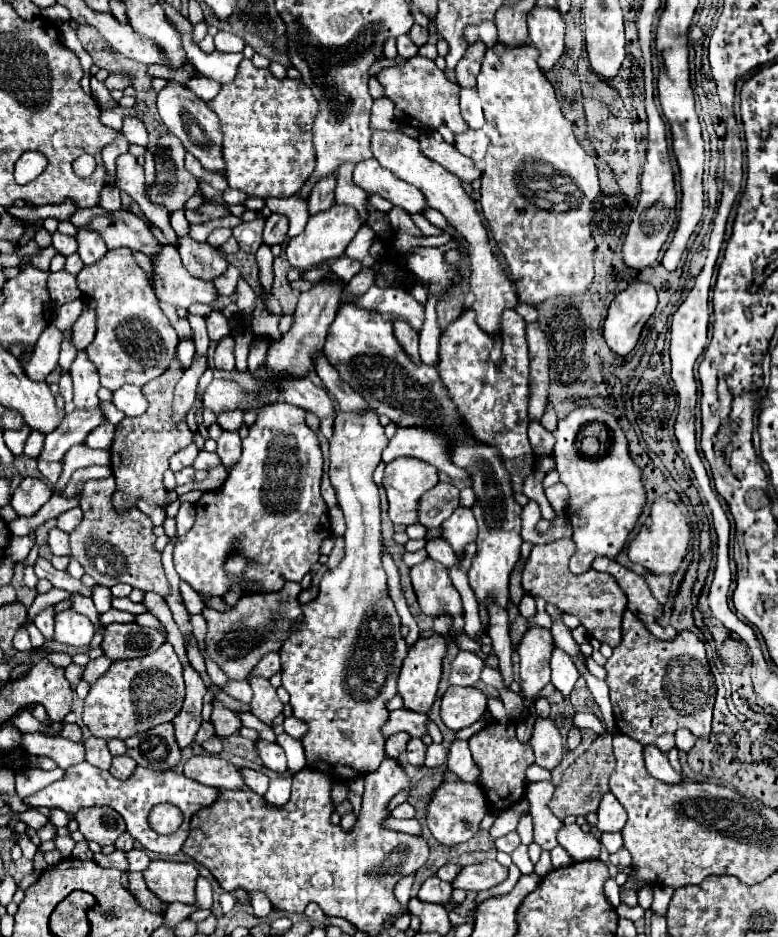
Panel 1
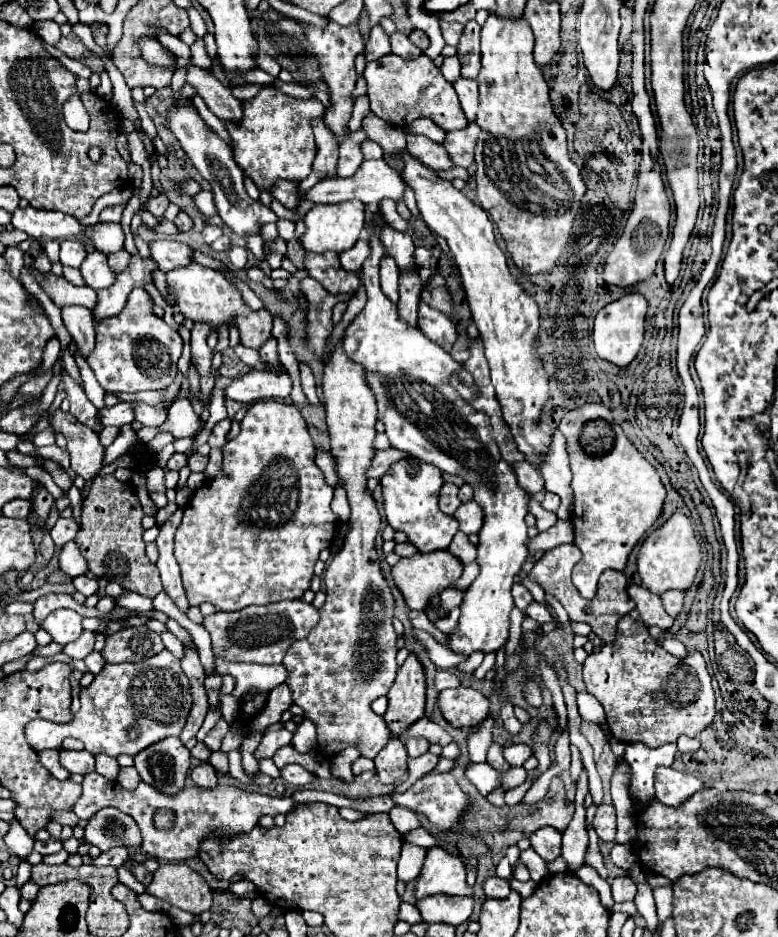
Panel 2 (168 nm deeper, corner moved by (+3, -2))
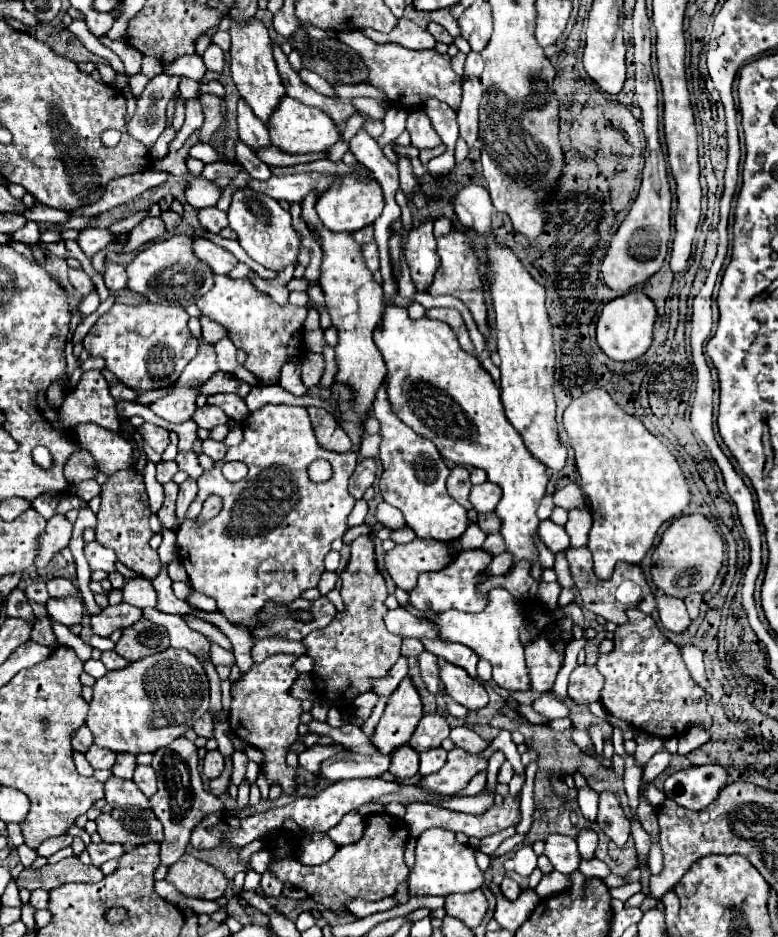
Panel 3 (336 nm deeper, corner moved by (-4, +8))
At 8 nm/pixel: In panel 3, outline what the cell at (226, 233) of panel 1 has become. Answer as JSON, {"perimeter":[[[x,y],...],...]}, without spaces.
{"perimeter":[[[212,206],[212,208],[204,208],[204,210],[200,210],[198,218],[200,218],[200,224],[202,224],[208,232],[212,232],[212,234],[218,234],[222,228],[228,226],[226,212],[222,212],[222,210],[214,208],[214,206]]]}

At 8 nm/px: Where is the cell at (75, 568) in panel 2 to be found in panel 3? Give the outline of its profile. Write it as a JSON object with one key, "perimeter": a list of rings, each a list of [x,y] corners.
{"perimeter":[[[98,542],[84,544],[84,554],[86,554],[86,560],[90,564],[90,570],[104,570],[104,572],[112,572],[114,570],[116,554],[112,550],[100,546]]]}

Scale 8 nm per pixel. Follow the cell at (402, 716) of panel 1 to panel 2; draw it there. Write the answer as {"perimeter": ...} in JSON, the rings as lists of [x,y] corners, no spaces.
{"perimeter":[[[429,718],[417,720],[401,738],[405,740],[405,738],[409,738],[409,736],[423,736],[423,738],[427,738],[429,742],[439,744],[439,746],[447,746],[447,744],[453,742],[453,736],[451,736],[447,730],[443,730],[439,724],[435,724],[433,720],[429,720]]]}

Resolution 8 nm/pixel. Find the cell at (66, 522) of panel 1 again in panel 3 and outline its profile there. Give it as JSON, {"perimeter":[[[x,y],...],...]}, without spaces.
{"perimeter":[[[56,514],[54,518],[48,520],[48,526],[46,526],[42,540],[40,540],[40,554],[34,562],[34,566],[44,568],[58,550],[68,546],[70,536],[72,536],[72,526],[74,524],[62,514]]]}

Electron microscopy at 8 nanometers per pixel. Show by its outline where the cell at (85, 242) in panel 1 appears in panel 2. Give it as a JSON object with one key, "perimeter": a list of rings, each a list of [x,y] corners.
{"perimeter":[[[91,252],[85,262],[81,264],[81,276],[85,280],[85,284],[93,290],[101,290],[101,288],[109,288],[115,284],[117,274],[109,268],[107,264],[107,256],[103,252]]]}

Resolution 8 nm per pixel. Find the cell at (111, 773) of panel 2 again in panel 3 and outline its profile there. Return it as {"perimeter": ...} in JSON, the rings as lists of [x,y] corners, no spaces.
{"perimeter":[[[118,754],[116,764],[112,766],[112,774],[118,778],[132,778],[132,770],[136,768],[136,756],[134,754]]]}

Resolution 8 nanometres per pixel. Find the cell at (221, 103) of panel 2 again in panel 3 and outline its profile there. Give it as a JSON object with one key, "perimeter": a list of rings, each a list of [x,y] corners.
{"perimeter":[[[244,98],[238,100],[238,134],[240,140],[250,148],[268,146],[266,124],[260,118],[256,118],[256,114],[248,106],[248,102],[244,102]]]}

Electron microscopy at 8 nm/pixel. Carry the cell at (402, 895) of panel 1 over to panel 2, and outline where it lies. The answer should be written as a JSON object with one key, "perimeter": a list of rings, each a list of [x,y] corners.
{"perimeter":[[[405,842],[403,844],[403,850],[401,850],[399,868],[397,868],[399,880],[403,880],[403,882],[415,880],[419,876],[419,870],[421,870],[423,860],[425,860],[425,848],[415,846],[411,842]]]}

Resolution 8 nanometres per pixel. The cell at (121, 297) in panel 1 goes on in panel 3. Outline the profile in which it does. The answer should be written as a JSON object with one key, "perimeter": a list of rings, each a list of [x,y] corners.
{"perimeter":[[[114,304],[84,338],[84,348],[100,356],[106,368],[128,388],[154,390],[178,380],[184,366],[196,356],[198,342],[188,328],[188,314],[180,306],[158,304]]]}

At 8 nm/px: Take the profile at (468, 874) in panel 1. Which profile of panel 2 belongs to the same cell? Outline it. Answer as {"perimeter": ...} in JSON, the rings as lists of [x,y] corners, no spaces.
{"perimeter":[[[497,876],[487,878],[483,884],[483,890],[485,890],[487,898],[507,898],[511,892],[511,888],[507,886],[507,880],[497,878]]]}

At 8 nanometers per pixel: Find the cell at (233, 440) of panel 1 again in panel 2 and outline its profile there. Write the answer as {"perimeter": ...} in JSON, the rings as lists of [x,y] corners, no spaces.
{"perimeter":[[[225,418],[213,426],[213,430],[209,434],[209,446],[211,448],[223,448],[223,444],[227,442],[229,426],[231,426],[231,418]]]}

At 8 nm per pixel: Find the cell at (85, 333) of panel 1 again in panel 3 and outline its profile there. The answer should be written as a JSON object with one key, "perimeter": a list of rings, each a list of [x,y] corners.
{"perimeter":[[[172,236],[168,240],[156,240],[126,266],[128,290],[144,294],[154,304],[180,304],[190,306],[196,298],[204,296],[212,288],[212,270],[192,258],[188,250],[188,236]]]}

